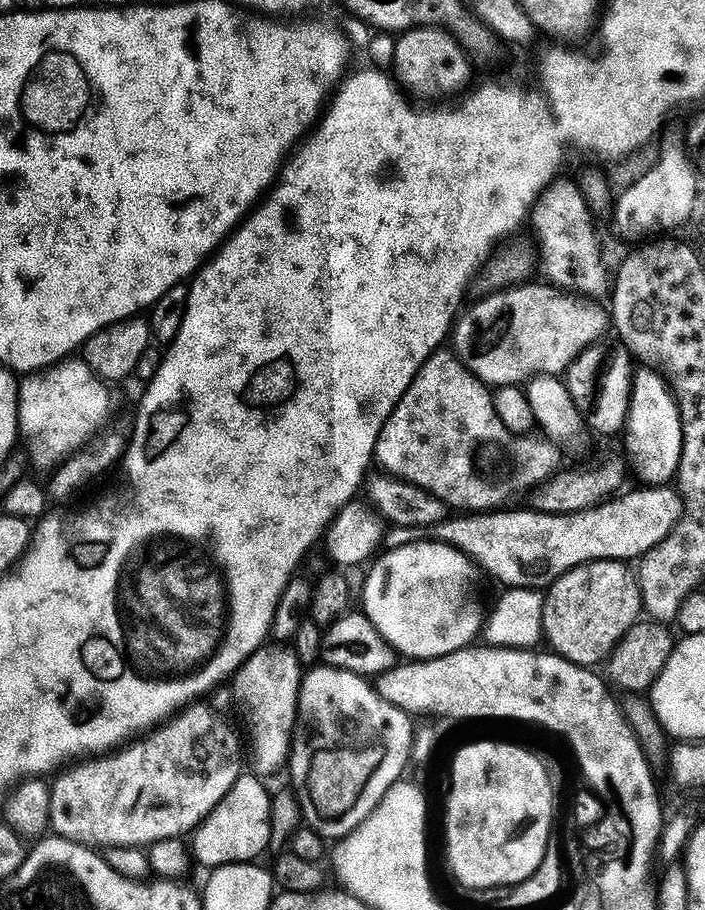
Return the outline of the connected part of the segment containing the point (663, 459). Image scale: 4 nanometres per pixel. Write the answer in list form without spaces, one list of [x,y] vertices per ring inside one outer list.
[[[640,369],[633,377],[631,406],[628,408],[626,425],[626,448],[632,452],[632,460],[636,463],[636,472],[643,483],[648,486],[668,486],[677,479],[680,470],[680,459],[684,449],[684,419],[680,416],[680,405],[677,395],[670,389],[665,380],[652,370]]]

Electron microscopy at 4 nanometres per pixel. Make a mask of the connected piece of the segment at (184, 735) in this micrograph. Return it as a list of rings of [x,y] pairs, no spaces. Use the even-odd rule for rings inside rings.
[[[202,702],[188,706],[193,708],[185,707],[185,712],[174,717],[165,728],[150,733],[145,740],[113,756],[104,754],[99,758],[88,758],[72,766],[77,768],[64,770],[69,772],[61,771],[55,777],[57,780],[50,784],[51,831],[89,846],[114,844],[144,848],[185,837],[198,827],[200,821],[226,798],[226,794],[230,794],[242,775],[239,734],[214,709],[198,703]]]

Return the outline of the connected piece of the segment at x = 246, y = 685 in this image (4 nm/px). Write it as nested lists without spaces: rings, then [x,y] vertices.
[[[269,644],[254,653],[232,678],[234,702],[252,732],[251,771],[263,780],[270,780],[291,757],[304,673],[304,665],[295,647]]]

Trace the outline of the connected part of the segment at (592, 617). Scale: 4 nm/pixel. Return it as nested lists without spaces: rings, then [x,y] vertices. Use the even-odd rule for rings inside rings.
[[[596,560],[593,564],[584,564],[580,568],[575,568],[566,573],[560,578],[551,588],[547,589],[544,596],[544,636],[549,640],[551,651],[555,652],[557,656],[565,656],[570,662],[580,664],[583,668],[592,668],[596,664],[603,665],[608,657],[612,655],[616,645],[620,643],[620,639],[626,635],[630,629],[637,624],[642,616],[642,601],[640,598],[640,585],[637,577],[628,573],[629,565],[618,560]]]

